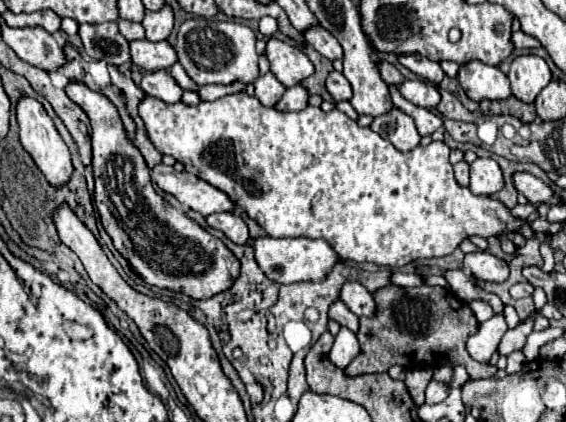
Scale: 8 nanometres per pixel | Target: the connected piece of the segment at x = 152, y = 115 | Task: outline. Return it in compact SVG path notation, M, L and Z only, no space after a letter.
M246 91L234 93L234 95L226 95L220 97L216 101L200 101L196 107L188 107L182 101L168 105L162 103L160 99L154 97L144 97L140 103L140 117L144 119L148 137L152 139L154 147L164 153L164 155L172 155L176 161L180 161L188 173L208 181L210 185L218 187L220 191L228 193L230 199L234 203L238 203L250 219L254 219L270 237L308 237L308 239L326 239L334 251L340 255L340 259L348 259L348 261L370 261L376 265L384 265L390 269L398 269L404 267L412 261L418 259L430 259L430 257L444 257L450 255L466 237L470 235L480 235L480 237L496 237L502 231L508 229L520 229L524 233L526 239L532 237L530 225L522 219L516 219L510 215L510 209L504 207L500 201L494 201L486 195L474 195L468 187L460 187L454 179L454 171L452 165L448 161L448 145L446 143L436 143L432 141L428 147L418 145L416 149L408 151L408 153L400 153L388 139L382 139L378 133L374 133L370 127L360 127L356 121L352 121L348 115L344 115L338 109L332 109L330 113L324 113L320 107L306 107L298 113L288 113L288 111L278 111L274 107L264 107L256 97L250 97Z

